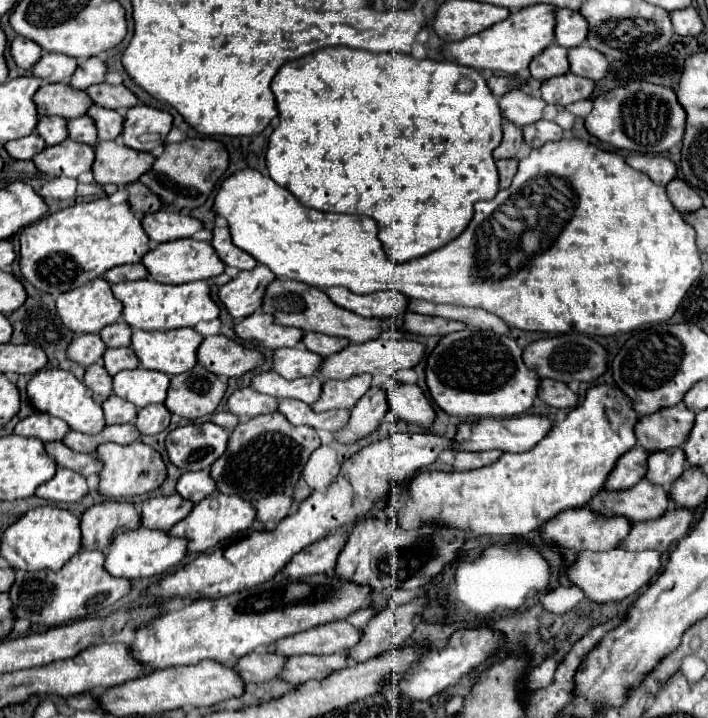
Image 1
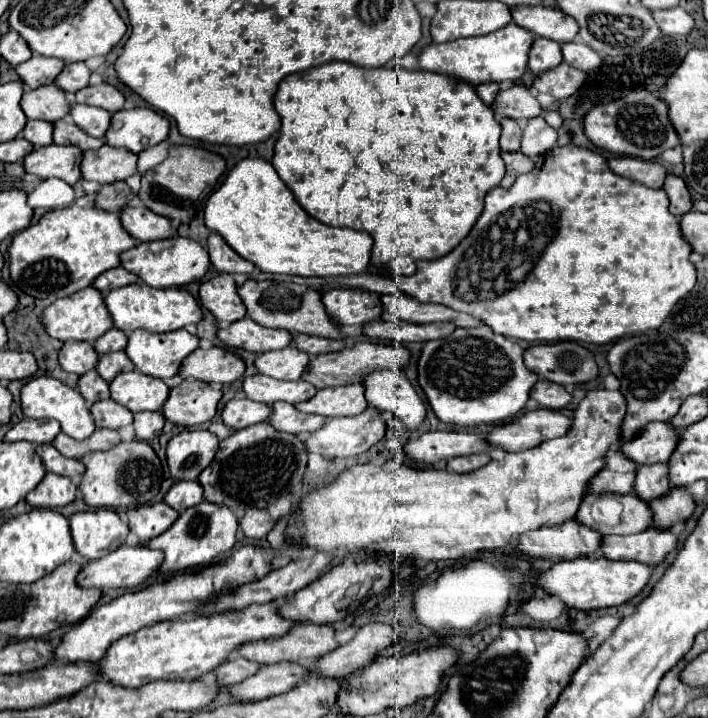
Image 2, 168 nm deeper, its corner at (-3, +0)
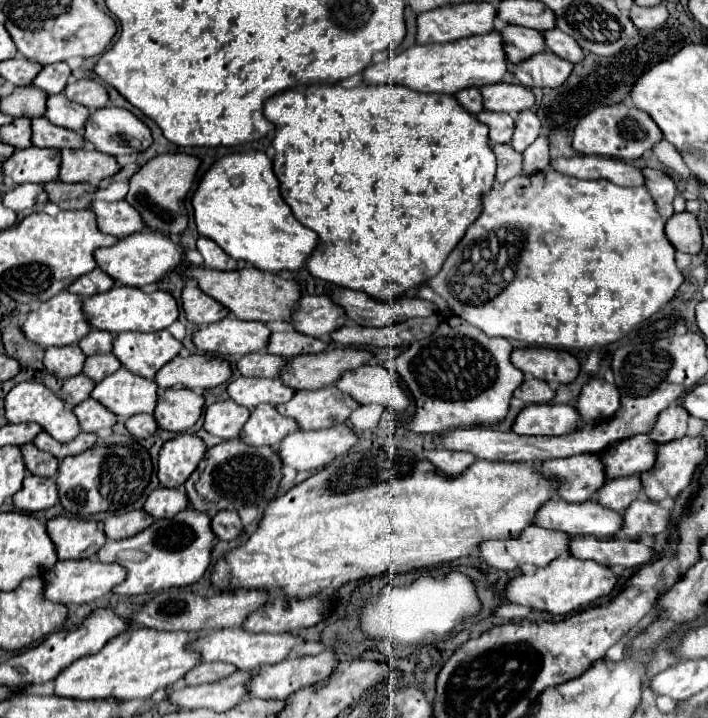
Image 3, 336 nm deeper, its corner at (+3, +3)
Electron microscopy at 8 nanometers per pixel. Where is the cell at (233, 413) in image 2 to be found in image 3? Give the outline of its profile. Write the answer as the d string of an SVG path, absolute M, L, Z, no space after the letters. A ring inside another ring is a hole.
M233 400L215 402L205 410L203 428L209 434L219 436L223 440L233 440L239 436L247 418L249 418L249 408L239 406Z

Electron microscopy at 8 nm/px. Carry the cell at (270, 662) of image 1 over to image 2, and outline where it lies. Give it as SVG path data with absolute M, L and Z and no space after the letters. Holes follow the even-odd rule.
M235 657L225 661L217 667L217 681L219 685L239 685L239 681L245 681L247 677L255 675L263 665L255 665L255 661L247 661L245 657Z

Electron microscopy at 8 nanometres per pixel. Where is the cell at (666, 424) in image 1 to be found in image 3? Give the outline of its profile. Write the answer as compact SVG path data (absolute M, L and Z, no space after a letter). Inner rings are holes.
M639 434L615 442L605 452L599 454L605 466L605 478L615 480L651 470L655 462L655 450L657 444L653 444L647 434Z

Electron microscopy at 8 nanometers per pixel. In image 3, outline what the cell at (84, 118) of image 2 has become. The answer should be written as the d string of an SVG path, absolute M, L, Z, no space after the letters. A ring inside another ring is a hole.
M57 94L57 96L47 98L45 118L55 126L63 126L81 134L85 120L89 118L89 110L81 104L69 102L63 94Z

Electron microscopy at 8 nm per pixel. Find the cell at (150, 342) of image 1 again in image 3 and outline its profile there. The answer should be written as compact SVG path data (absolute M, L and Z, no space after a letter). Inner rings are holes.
M167 330L141 334L141 332L121 332L113 340L113 354L129 372L155 378L157 370L171 362L183 344L175 340Z

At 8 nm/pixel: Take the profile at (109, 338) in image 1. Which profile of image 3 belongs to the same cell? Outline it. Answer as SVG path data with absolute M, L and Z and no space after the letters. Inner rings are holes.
M91 330L81 342L79 348L83 350L85 356L93 356L93 354L109 354L113 346L113 336L109 332L99 332L99 330Z

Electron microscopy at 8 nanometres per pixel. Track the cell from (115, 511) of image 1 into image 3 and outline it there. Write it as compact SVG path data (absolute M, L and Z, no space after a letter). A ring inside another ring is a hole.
M57 516L45 524L59 560L95 558L99 548L105 544L105 534L93 520Z

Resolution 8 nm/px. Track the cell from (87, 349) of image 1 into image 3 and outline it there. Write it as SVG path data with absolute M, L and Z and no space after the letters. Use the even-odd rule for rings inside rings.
M51 346L47 348L43 358L45 370L61 380L77 376L83 368L83 362L85 362L85 354L81 352L79 346L63 346L63 348Z

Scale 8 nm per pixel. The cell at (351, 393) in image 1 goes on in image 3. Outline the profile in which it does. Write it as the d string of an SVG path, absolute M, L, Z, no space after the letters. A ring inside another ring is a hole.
M337 386L321 390L301 390L275 410L299 424L299 430L325 430L335 424L347 422L349 414L359 404L341 392Z

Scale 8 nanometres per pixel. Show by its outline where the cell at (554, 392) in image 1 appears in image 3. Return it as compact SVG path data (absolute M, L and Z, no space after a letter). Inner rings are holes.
M527 376L523 380L523 384L515 390L513 396L521 398L525 404L545 404L545 402L553 400L555 390L547 382L541 382L533 376Z

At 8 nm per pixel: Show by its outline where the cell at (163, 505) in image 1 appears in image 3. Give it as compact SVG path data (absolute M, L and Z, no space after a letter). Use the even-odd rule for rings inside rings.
M133 510L133 512L125 512L125 514L111 514L105 518L103 522L103 532L107 536L107 540L123 540L129 536L135 536L137 532L145 530L147 526L151 526L153 518L145 512L145 510Z

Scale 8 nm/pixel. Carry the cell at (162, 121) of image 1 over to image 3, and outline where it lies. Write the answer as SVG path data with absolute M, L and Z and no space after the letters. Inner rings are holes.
M105 106L91 112L83 130L85 142L111 156L139 154L151 146L149 128L125 108Z

